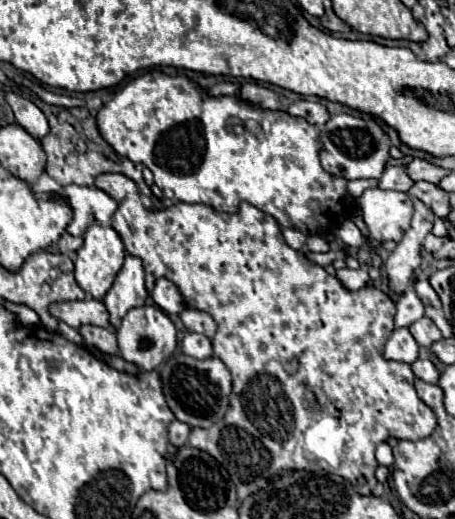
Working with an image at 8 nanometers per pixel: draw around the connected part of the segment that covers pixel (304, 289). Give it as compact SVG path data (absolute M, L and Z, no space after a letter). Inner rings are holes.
M100 174L94 178L94 186L118 202L118 210L112 216L112 228L120 234L124 250L144 262L144 270L148 270L148 290L152 292L156 280L164 276L176 284L188 308L208 312L218 324L212 348L214 356L218 356L232 374L230 406L224 418L212 428L192 428L188 444L208 452L230 472L240 502L264 488L272 478L294 470L334 472L348 480L360 496L370 496L376 486L376 446L386 442L390 436L422 440L432 434L438 420L434 410L416 394L416 376L410 364L384 358L384 344L394 332L396 314L396 306L386 292L374 286L354 292L346 290L334 276L326 274L322 266L310 262L304 252L290 248L282 238L278 222L248 202L242 202L240 212L236 214L216 212L204 204L184 202L152 212L142 206L138 186L124 174ZM302 394L312 394L312 398L304 400ZM346 410L356 412L360 418L352 424L340 466L330 468L326 462L320 462L302 450L302 436L304 430L322 416L340 416ZM360 476L366 478L364 486L358 486Z

